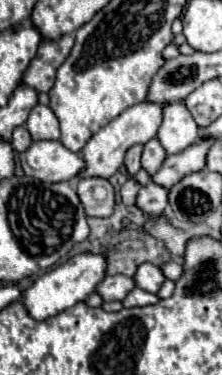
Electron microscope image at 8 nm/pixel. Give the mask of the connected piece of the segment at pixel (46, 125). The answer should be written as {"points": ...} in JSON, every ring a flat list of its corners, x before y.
{"points":[[33,106,31,118,27,118,27,128,29,126,33,140,59,140,59,120,49,106]]}

